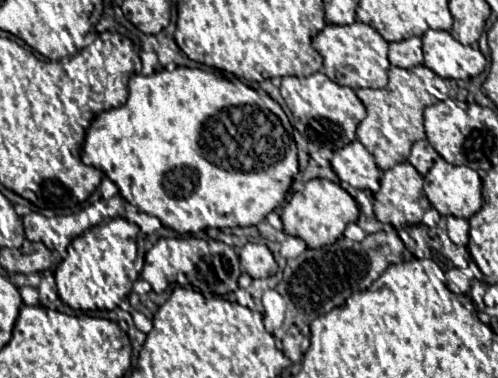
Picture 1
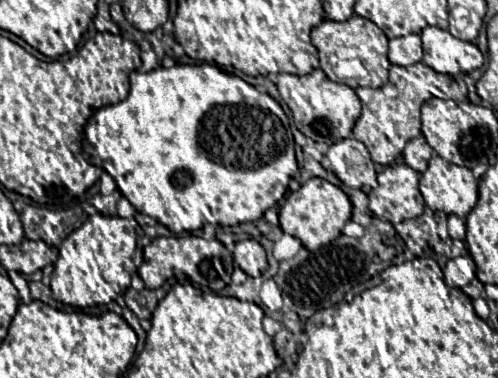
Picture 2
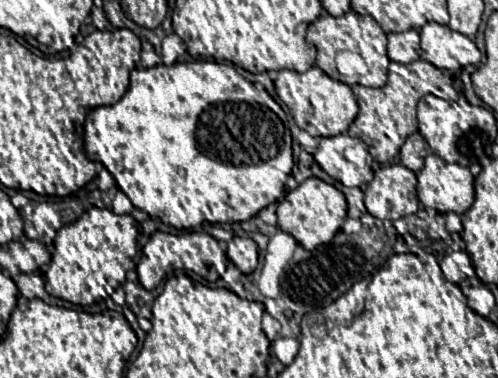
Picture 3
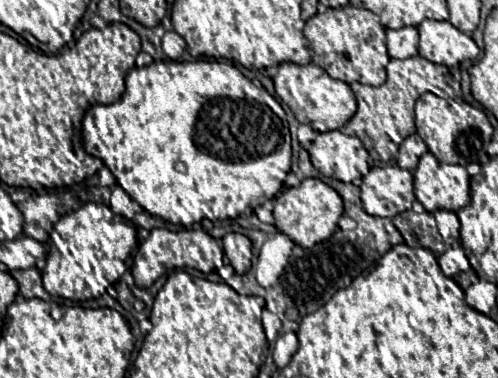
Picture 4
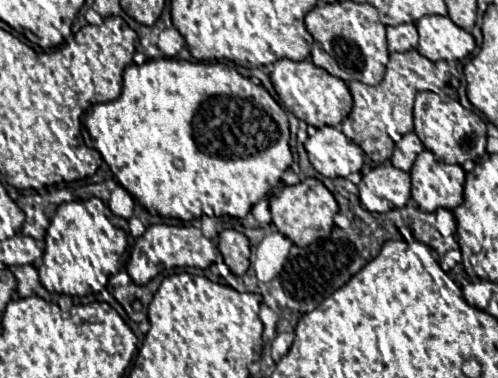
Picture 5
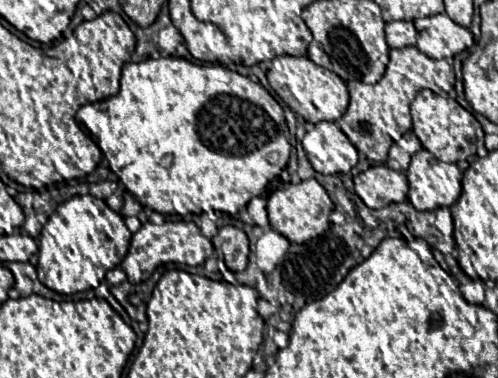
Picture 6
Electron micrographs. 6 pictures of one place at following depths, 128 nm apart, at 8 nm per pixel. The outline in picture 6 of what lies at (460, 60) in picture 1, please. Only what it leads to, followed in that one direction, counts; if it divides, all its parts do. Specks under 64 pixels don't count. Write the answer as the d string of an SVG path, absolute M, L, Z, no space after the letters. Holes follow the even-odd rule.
M446 14L418 18L414 26L418 30L418 50L434 60L450 60L474 46L472 32L452 22Z

